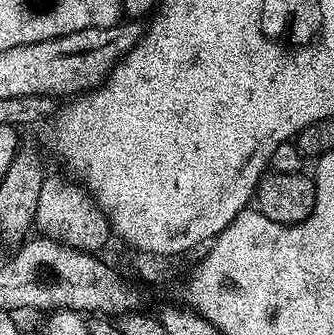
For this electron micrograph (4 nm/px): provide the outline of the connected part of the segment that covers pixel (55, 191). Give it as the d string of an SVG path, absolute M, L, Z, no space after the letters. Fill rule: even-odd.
M47 174L40 185L40 202L36 204L34 222L43 236L57 239L66 247L77 247L91 253L101 252L101 247L112 239L112 228L93 195L81 182L62 175ZM70 178L70 179L65 179ZM74 181L74 183L73 183Z

